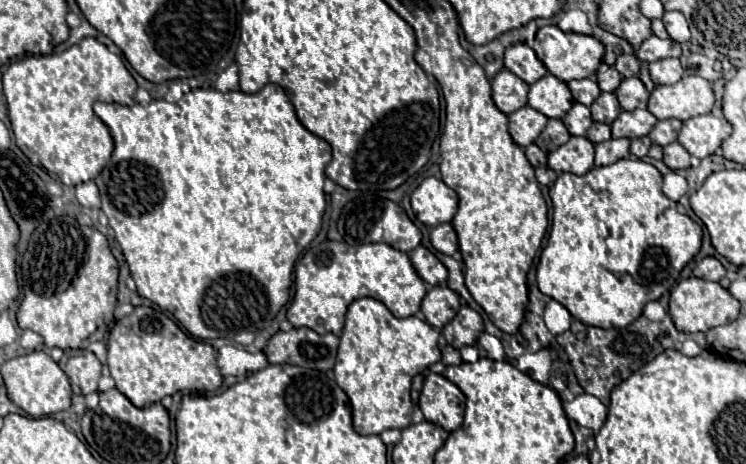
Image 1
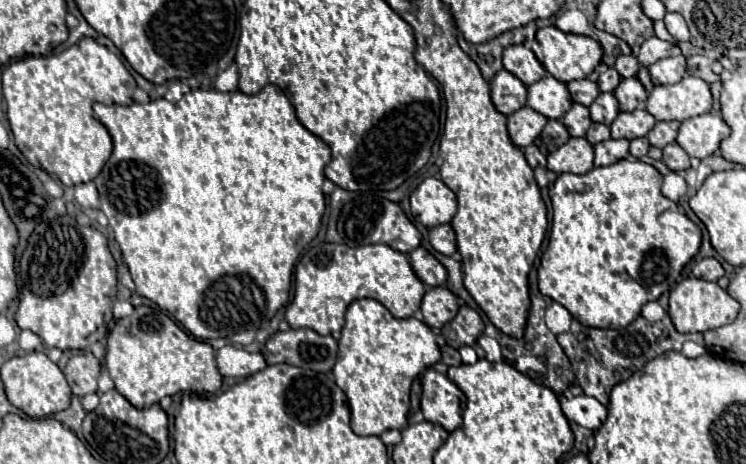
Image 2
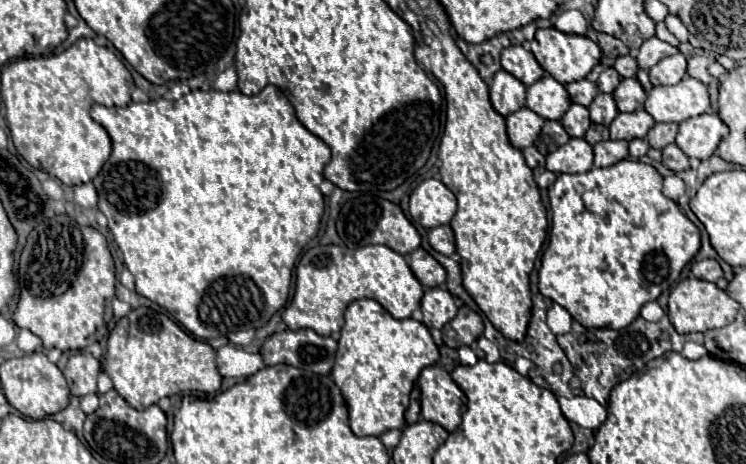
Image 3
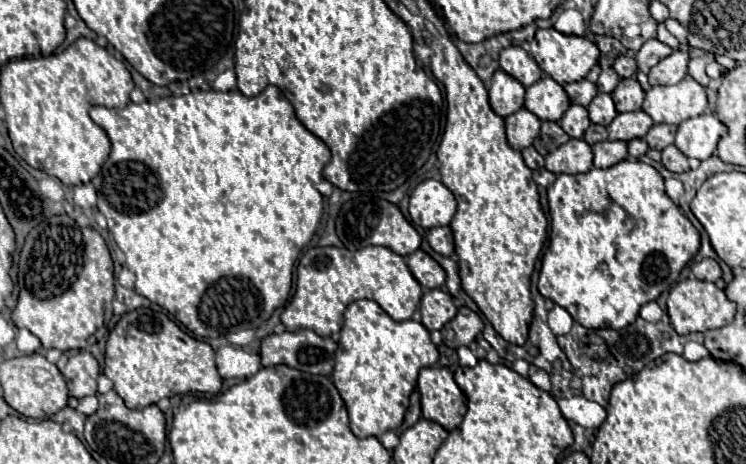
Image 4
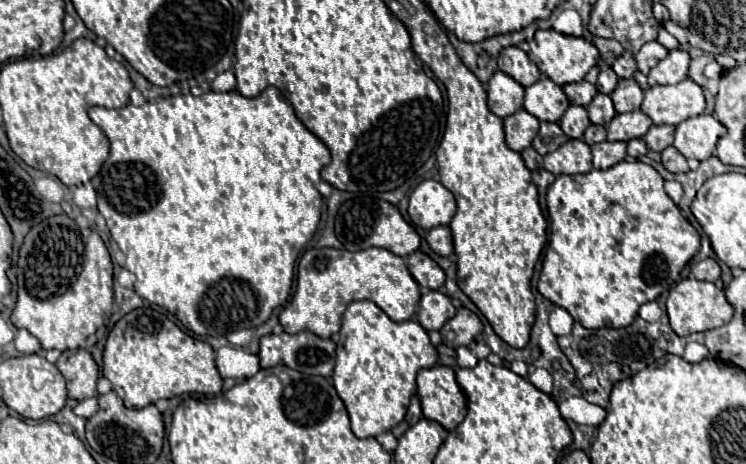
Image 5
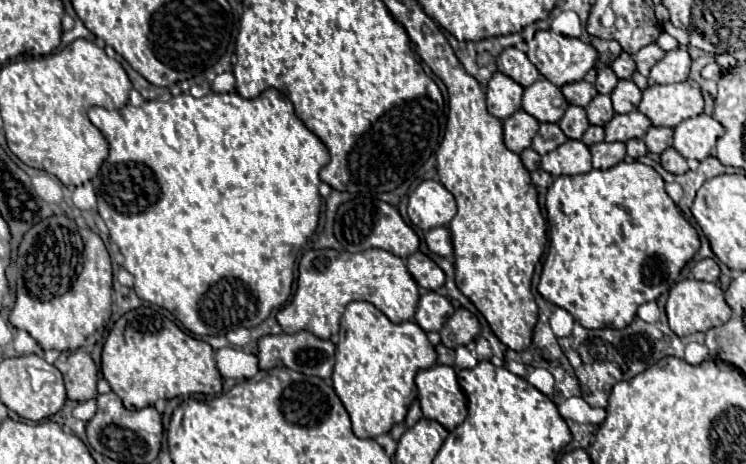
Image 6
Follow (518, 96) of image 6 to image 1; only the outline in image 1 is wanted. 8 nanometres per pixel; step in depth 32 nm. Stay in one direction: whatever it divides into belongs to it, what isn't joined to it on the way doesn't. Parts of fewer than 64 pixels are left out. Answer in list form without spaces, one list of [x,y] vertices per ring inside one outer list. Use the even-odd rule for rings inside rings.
[[[502,70],[494,82],[492,82],[492,98],[494,104],[498,106],[498,110],[502,110],[504,114],[512,114],[518,108],[526,106],[526,94],[528,94],[528,84],[522,82],[516,74],[512,74],[510,70]]]

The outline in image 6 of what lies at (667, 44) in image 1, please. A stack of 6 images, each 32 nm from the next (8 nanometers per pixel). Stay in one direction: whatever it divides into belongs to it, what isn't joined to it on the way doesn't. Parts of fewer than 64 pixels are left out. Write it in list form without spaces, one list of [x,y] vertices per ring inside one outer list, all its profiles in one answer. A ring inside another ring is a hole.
[[[652,42],[650,46],[644,46],[644,48],[634,56],[634,62],[636,62],[636,66],[638,66],[638,72],[640,72],[642,76],[648,76],[650,68],[652,68],[658,60],[662,60],[664,54],[666,54],[666,52],[664,52],[656,42]]]

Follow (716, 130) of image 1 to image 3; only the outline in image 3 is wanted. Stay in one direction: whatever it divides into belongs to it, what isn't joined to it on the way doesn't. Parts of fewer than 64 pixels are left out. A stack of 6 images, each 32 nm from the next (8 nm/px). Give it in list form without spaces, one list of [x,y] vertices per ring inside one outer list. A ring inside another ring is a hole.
[[[700,114],[680,124],[676,144],[686,156],[704,160],[716,152],[720,140],[726,134],[728,126],[720,120],[718,114]]]

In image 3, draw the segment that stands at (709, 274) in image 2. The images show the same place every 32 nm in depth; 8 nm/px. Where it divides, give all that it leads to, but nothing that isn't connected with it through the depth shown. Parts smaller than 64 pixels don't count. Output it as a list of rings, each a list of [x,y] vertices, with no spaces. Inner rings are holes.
[[[706,258],[706,260],[700,260],[700,262],[694,262],[692,264],[692,272],[696,278],[700,280],[708,280],[708,282],[716,282],[718,278],[722,278],[722,268],[716,260],[712,258]]]

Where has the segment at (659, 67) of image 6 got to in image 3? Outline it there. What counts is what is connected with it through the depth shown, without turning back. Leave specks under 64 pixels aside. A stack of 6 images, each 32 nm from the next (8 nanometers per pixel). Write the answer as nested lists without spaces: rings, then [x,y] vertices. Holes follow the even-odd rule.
[[[676,54],[676,56],[662,58],[658,64],[654,64],[650,68],[648,74],[650,74],[650,82],[654,86],[658,86],[658,84],[678,84],[682,80],[682,76],[686,74],[686,56]]]

